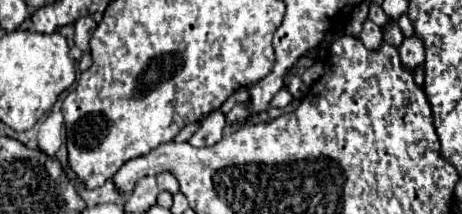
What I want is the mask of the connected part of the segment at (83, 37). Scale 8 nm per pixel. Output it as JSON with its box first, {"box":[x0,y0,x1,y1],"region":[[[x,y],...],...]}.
{"box":[74,16,96,52],"region":[[[84,16],[80,18],[76,24],[76,34],[74,34],[74,42],[76,42],[76,48],[80,48],[82,52],[90,52],[90,36],[92,36],[92,30],[96,28],[96,22],[90,18],[90,16]]]}

